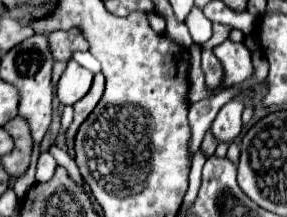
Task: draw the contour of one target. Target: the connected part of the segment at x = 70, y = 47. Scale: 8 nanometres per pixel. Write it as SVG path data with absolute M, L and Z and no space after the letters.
M77 28L69 30L69 32L63 32L63 30L51 32L49 34L49 46L51 46L55 60L69 60L71 52L87 50L87 42Z

